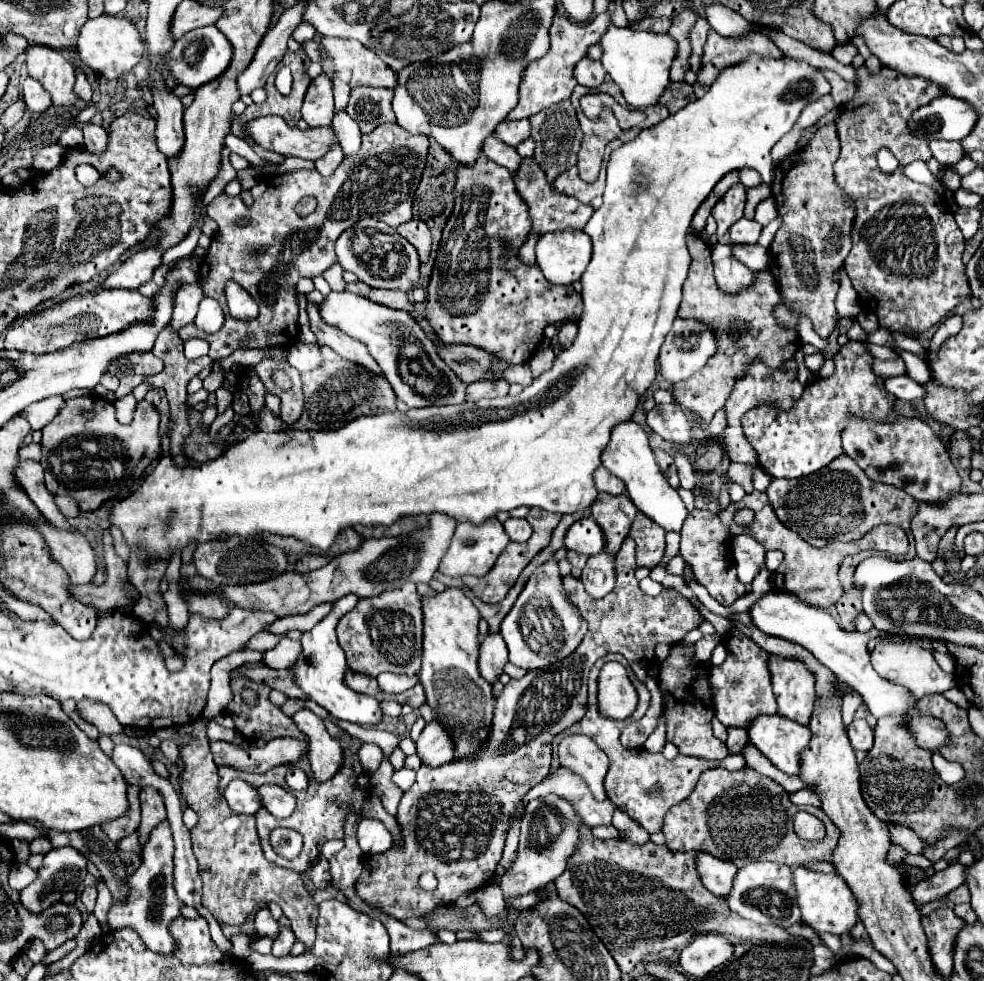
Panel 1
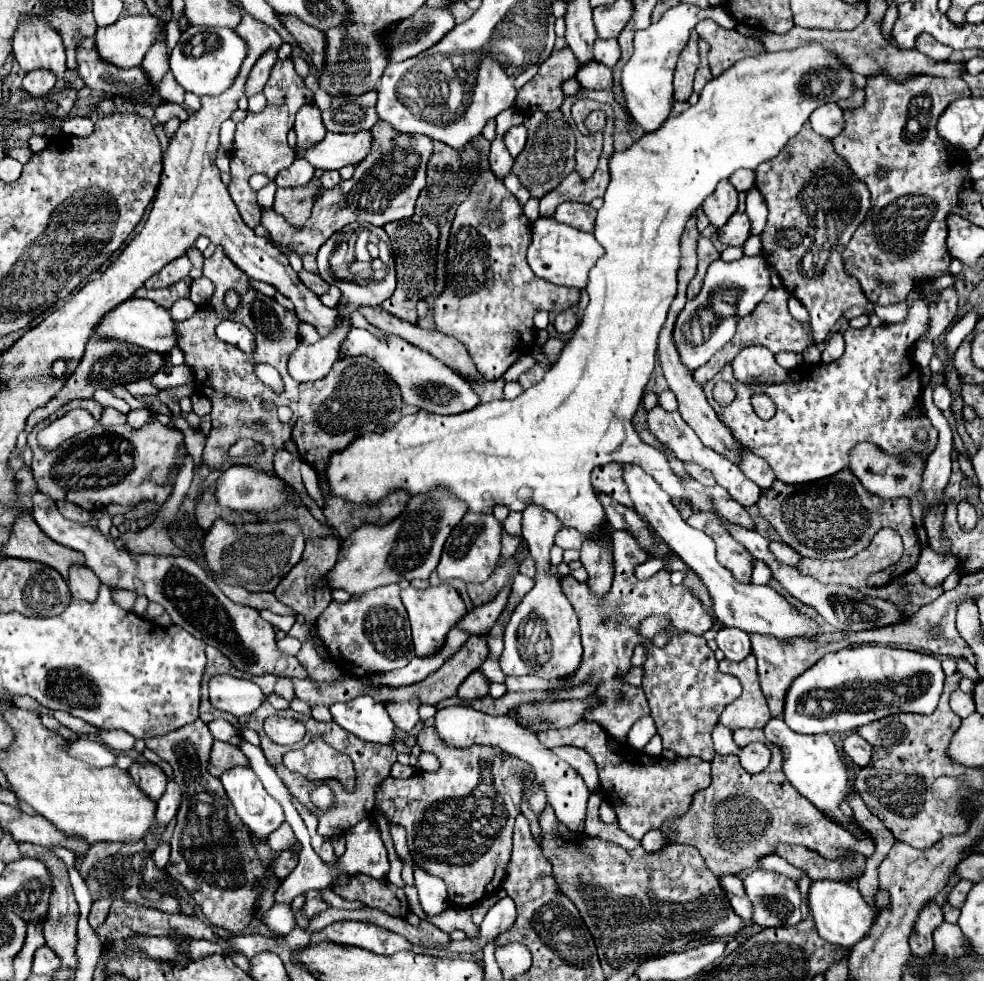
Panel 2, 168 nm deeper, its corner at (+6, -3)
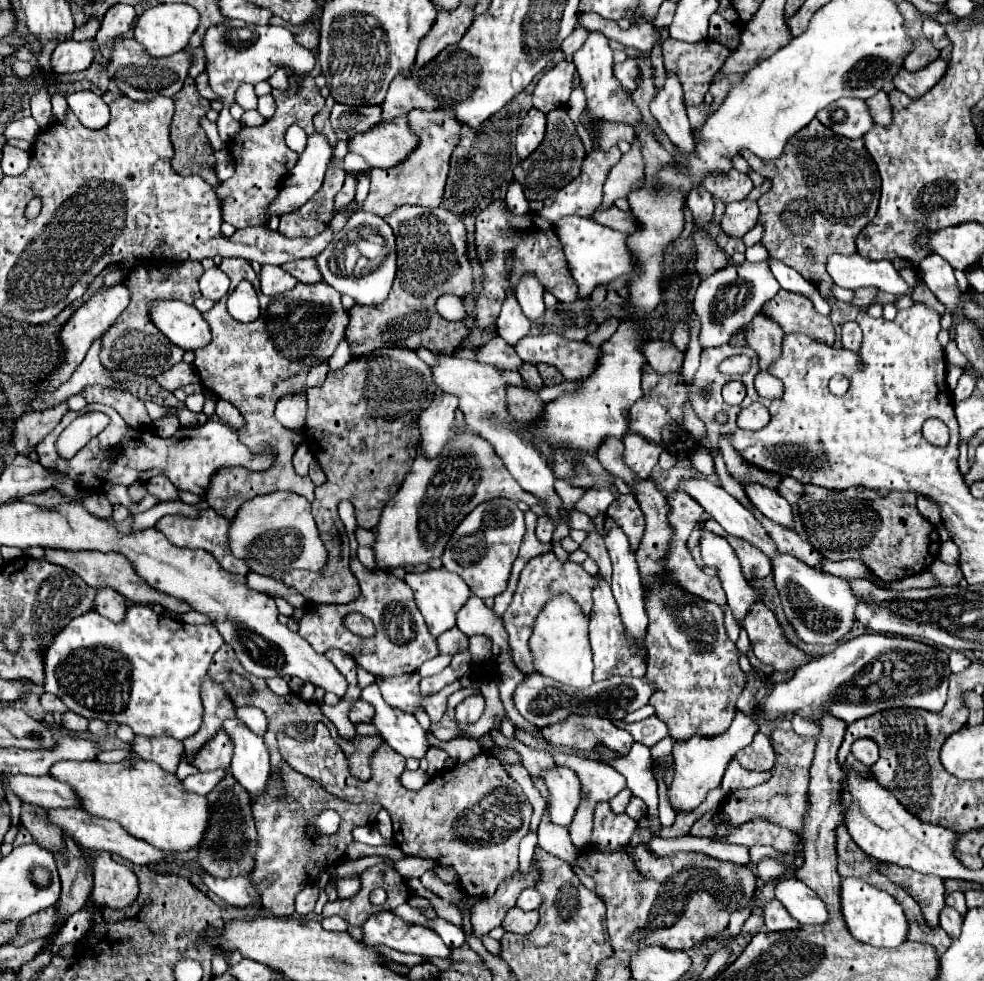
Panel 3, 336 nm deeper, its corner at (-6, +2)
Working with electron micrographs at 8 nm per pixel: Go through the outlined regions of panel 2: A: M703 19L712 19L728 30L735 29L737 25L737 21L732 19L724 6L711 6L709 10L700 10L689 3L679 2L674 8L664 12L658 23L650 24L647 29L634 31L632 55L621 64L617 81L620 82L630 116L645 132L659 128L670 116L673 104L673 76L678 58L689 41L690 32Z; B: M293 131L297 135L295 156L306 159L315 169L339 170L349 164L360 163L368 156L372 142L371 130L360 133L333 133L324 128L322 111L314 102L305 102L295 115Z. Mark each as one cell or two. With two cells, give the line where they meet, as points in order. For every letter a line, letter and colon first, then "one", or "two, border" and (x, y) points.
A: one
B: two, border (327, 131), (317, 142), (304, 147), (296, 147)

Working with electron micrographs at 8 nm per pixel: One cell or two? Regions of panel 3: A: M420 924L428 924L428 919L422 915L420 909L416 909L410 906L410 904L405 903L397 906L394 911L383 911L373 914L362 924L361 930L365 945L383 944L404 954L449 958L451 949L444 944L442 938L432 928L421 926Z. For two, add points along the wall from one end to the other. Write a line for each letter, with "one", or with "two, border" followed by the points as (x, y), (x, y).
A: two, border (393, 913), (409, 921), (420, 923)

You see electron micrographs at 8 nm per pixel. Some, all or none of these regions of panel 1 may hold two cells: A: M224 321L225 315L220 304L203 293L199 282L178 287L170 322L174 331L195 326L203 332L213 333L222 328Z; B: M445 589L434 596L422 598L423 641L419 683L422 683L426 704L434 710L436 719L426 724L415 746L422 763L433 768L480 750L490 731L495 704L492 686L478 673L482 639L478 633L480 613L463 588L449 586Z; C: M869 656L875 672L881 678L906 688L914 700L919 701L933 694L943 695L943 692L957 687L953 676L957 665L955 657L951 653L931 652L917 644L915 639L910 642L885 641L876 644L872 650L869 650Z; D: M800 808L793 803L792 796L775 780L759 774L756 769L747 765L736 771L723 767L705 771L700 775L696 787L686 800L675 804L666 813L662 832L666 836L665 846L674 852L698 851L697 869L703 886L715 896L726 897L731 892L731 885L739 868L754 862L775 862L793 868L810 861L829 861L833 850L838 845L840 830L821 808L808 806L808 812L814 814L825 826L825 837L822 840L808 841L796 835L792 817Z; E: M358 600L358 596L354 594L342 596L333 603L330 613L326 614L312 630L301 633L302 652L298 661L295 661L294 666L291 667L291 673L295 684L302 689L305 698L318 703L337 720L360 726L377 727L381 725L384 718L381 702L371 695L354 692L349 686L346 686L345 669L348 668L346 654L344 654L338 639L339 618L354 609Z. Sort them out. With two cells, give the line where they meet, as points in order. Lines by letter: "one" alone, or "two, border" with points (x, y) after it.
A: two, border (205, 295), (199, 301), (192, 325)
B: two, border (436, 719), (439, 719), (451, 734), (454, 742), (455, 758)
C: two, border (933, 652), (933, 658), (937, 663), (945, 671), (952, 673)
D: two, border (698, 851), (705, 851), (720, 859), (725, 859), (733, 863), (738, 869)
E: one

